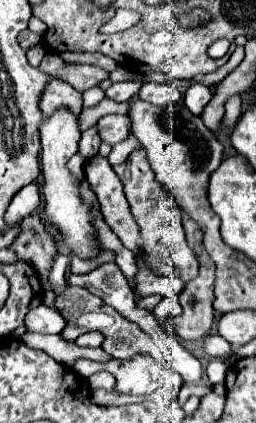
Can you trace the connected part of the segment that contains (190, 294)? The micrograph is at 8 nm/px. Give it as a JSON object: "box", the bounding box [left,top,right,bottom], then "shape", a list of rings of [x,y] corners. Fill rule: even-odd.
{"box":[174,213,214,339],"shape":[[[184,213],[184,229],[186,229],[186,239],[188,239],[188,245],[194,245],[194,253],[200,261],[200,273],[196,279],[192,279],[184,293],[180,295],[180,303],[182,303],[182,309],[184,313],[180,317],[174,319],[174,329],[178,333],[180,339],[206,339],[208,333],[212,331],[212,323],[214,323],[214,261],[208,257],[206,249],[202,247],[202,233],[200,233],[200,227]]]}

